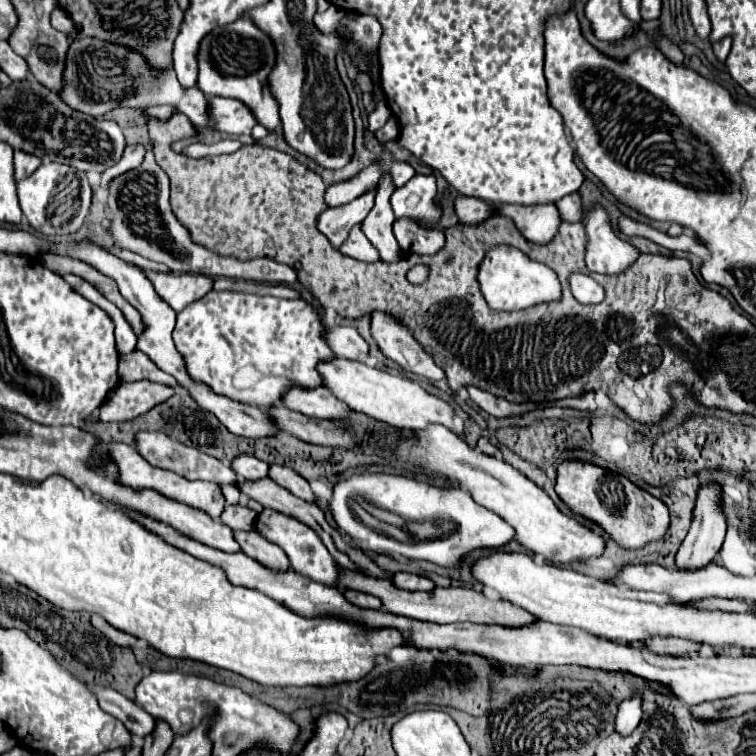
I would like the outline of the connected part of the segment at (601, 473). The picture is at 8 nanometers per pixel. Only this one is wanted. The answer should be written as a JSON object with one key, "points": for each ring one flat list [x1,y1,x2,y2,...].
{"points":[[588,461,560,463,556,493,574,513,596,521,624,549,640,549,646,543,660,539,670,525,668,507,658,497,634,485,628,477]]}

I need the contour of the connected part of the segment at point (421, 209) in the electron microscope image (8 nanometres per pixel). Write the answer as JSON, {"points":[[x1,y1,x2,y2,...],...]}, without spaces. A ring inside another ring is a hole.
{"points":[[416,175,404,187,396,189,390,197,394,217,408,217,424,227,438,227,442,217,442,207,436,193,434,175]]}

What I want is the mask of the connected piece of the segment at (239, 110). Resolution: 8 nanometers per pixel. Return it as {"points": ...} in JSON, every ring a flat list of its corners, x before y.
{"points":[[210,97,208,105,210,105,210,129,214,131,240,137,250,135,252,127,256,125,250,109,238,99]]}

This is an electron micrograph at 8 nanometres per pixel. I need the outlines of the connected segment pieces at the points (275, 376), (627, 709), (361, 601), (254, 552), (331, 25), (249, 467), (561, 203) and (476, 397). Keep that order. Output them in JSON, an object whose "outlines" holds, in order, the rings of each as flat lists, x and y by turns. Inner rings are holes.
{"outlines":[[[210,291,202,299,192,301,178,313,174,327,174,343,178,353,184,357,186,371,190,379,208,385,214,393,226,395,232,401,256,405,260,409,270,409,282,401,290,387,316,389,324,385,318,373,318,363,328,363,336,359,336,353,324,339,326,323,320,311,302,299,278,299,260,297,242,291]],[[636,691,630,699,620,703,620,709,616,715,616,733,622,733,622,735,632,733,638,727,640,719,642,719,642,693]],[[348,589,348,591,344,591,344,597,346,597,352,605,356,605,356,607,360,607,360,609,380,609,380,607,382,607,382,603,380,603,374,595,368,595,368,593,360,593,360,591]],[[236,531,234,537,242,551,258,563,268,565,274,571,286,571,290,567,286,553,278,545,272,545,272,541,266,541,266,537,262,537,258,531]],[[330,5,328,11,316,13,314,19,312,19,312,23,314,23,314,27,316,27,320,33,328,35,328,33,332,33,332,31,336,29,336,25,338,25,338,21,340,21,342,17,344,17,344,11,342,11,342,9,336,9,334,5]],[[238,455,232,459,230,467,234,469,234,473,238,473,238,477,248,479,248,481,256,481,256,479,264,479,268,477,268,463,252,457,252,455]],[[568,193,568,197,558,199,554,205,558,207,564,221,570,221,570,223,582,221,584,209,582,209,582,195,580,193]],[[468,385,466,387,470,399,480,407,484,409,486,413,494,415,494,417,508,417,508,415,518,415,518,413,524,413,526,411,526,405,514,405,502,397,494,397,490,393,486,393,484,389,478,389,478,387,472,387]]]}

